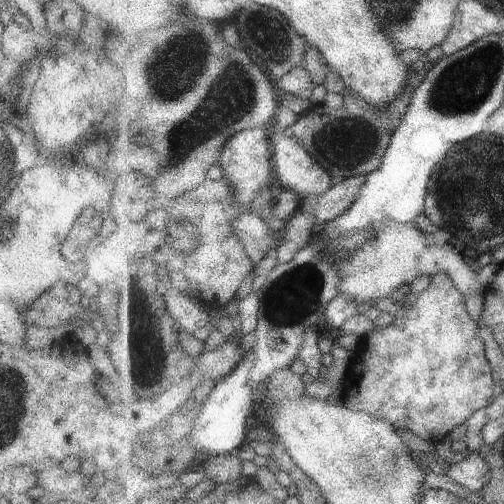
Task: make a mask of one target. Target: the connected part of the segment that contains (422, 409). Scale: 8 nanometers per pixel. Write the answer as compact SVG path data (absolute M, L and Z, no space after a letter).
M441 273L433 278L431 285L422 292L419 297L419 302L412 309L406 312L402 312L397 315L396 320L386 327L375 329L372 333L369 333L362 339L362 345L356 352L356 362L353 364L350 370L350 375L346 380L346 389L344 393L344 404L350 409L356 411L367 411L374 417L391 421L398 429L408 428L421 439L438 443L449 437L450 432L462 424L466 425L466 422L481 409L491 406L497 398L497 378L496 369L494 364L488 357L487 346L482 336L482 324L476 321L471 316L471 312L467 308L467 300L464 294L460 292L460 288L456 285L456 282L452 280L452 276L448 273Z

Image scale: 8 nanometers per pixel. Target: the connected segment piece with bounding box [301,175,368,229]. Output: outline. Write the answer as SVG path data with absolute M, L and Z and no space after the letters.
M368 175L348 178L341 184L335 184L326 195L304 198L301 211L315 214L316 228L320 229L324 224L347 214L356 205L367 183Z

